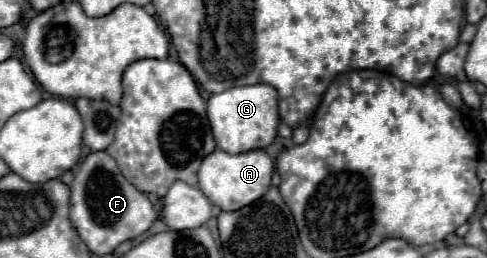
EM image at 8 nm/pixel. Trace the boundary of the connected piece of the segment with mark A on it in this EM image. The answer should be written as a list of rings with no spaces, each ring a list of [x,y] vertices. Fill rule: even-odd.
[[[214,150],[214,154],[208,154],[202,160],[202,166],[198,170],[198,188],[220,210],[234,212],[242,206],[248,206],[250,202],[256,202],[268,192],[272,170],[274,162],[264,150],[250,150],[242,154],[226,154],[224,150]]]

